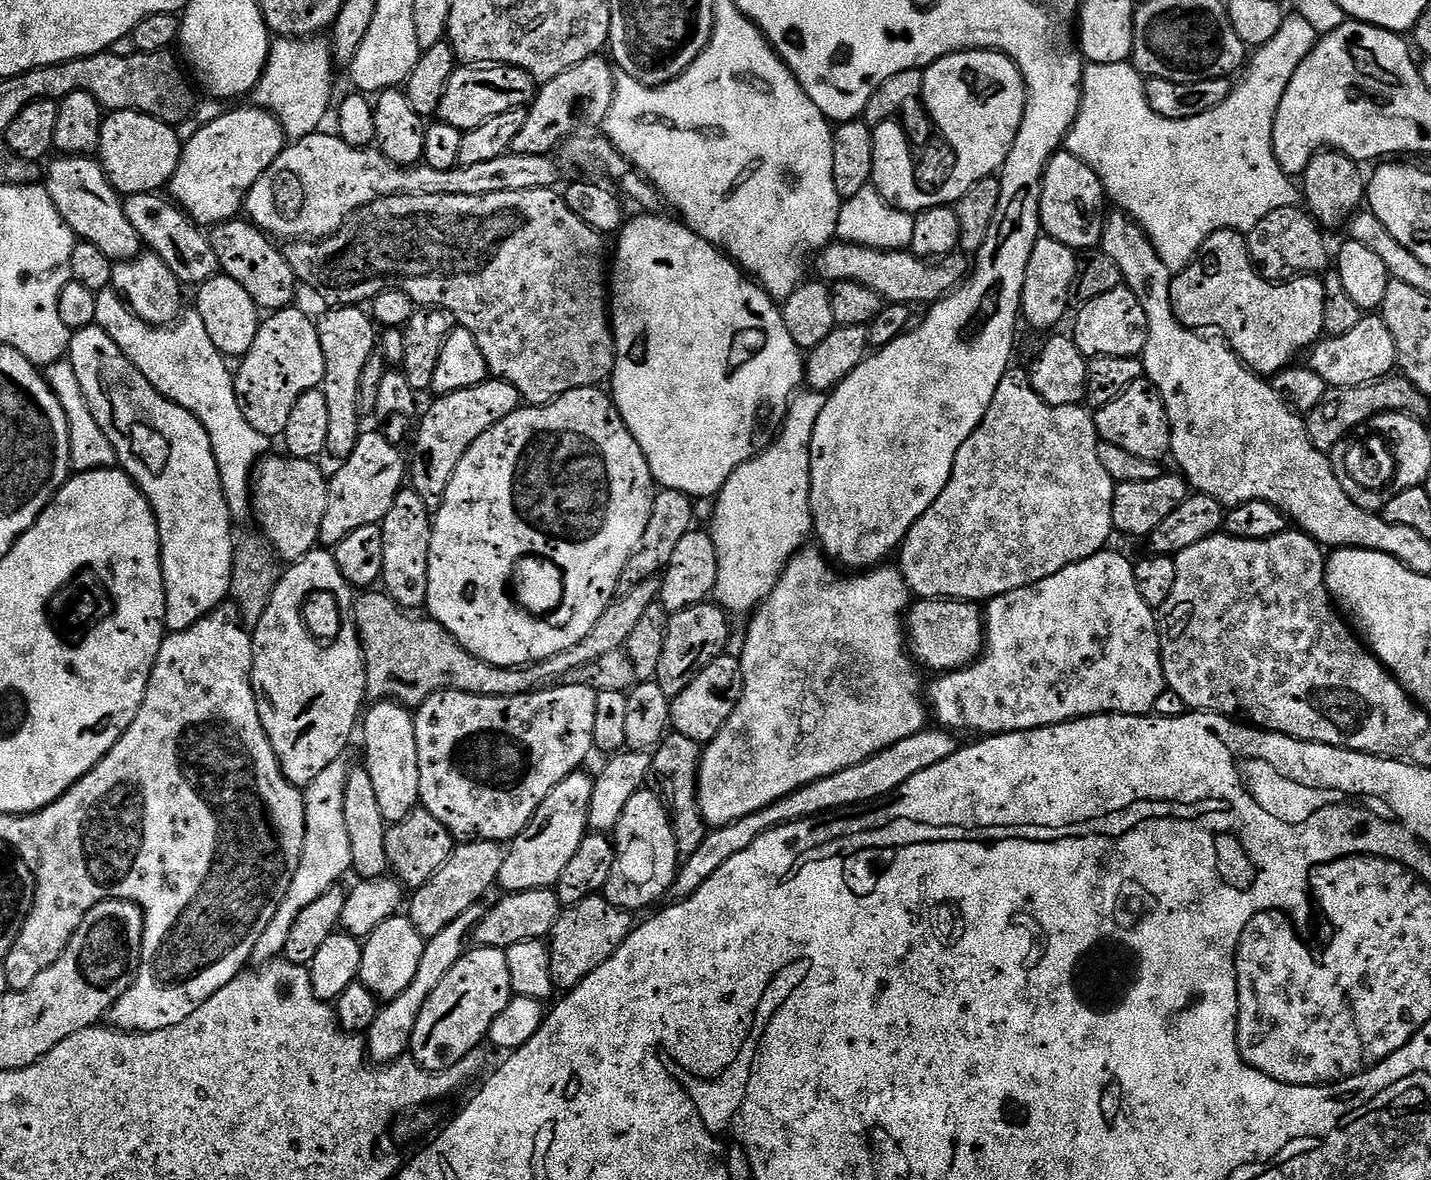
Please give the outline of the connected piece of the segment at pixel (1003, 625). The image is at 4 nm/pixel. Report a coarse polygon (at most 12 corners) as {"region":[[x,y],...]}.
{"region":[[1105,550],[986,604],[927,689],[981,737],[1146,716],[1158,616]]}

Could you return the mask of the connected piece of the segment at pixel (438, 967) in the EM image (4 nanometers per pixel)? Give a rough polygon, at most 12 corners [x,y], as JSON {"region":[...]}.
{"region":[[470,906],[422,950],[418,974],[368,1027],[366,1047],[387,1066],[409,1051],[430,994],[464,957],[483,919]]}

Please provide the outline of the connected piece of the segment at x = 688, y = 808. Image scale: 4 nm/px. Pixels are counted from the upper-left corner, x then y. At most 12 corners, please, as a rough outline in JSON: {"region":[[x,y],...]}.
{"region":[[665,736],[652,752],[651,791],[687,858],[706,835],[698,781],[702,745]]}

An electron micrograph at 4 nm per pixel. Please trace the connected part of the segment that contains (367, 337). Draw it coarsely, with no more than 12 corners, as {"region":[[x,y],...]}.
{"region":[[360,306],[318,320],[330,409],[326,452],[348,459],[362,431],[358,382],[378,328]]}

